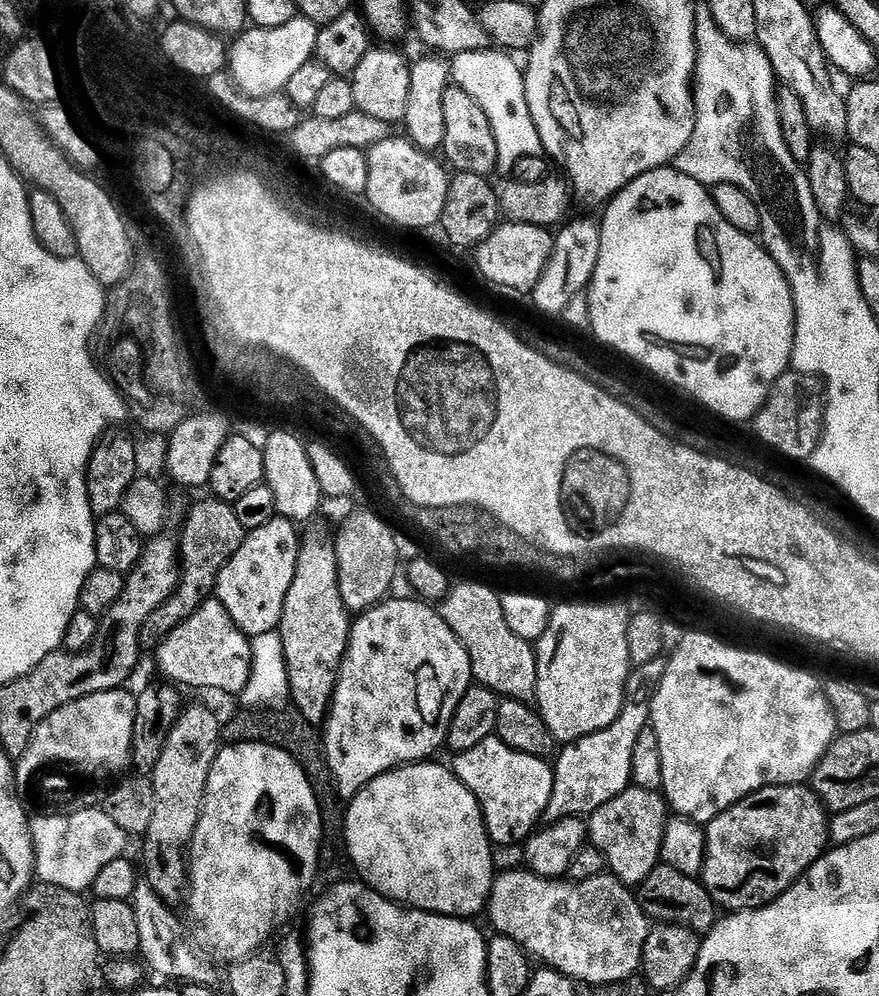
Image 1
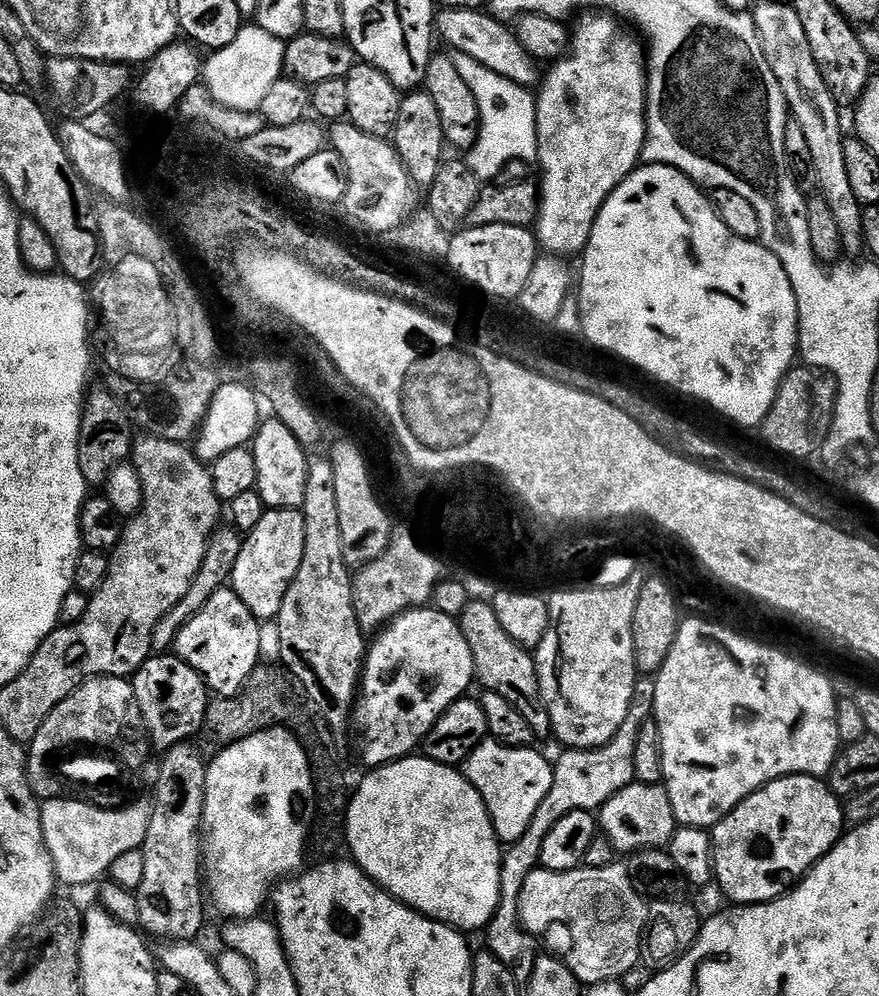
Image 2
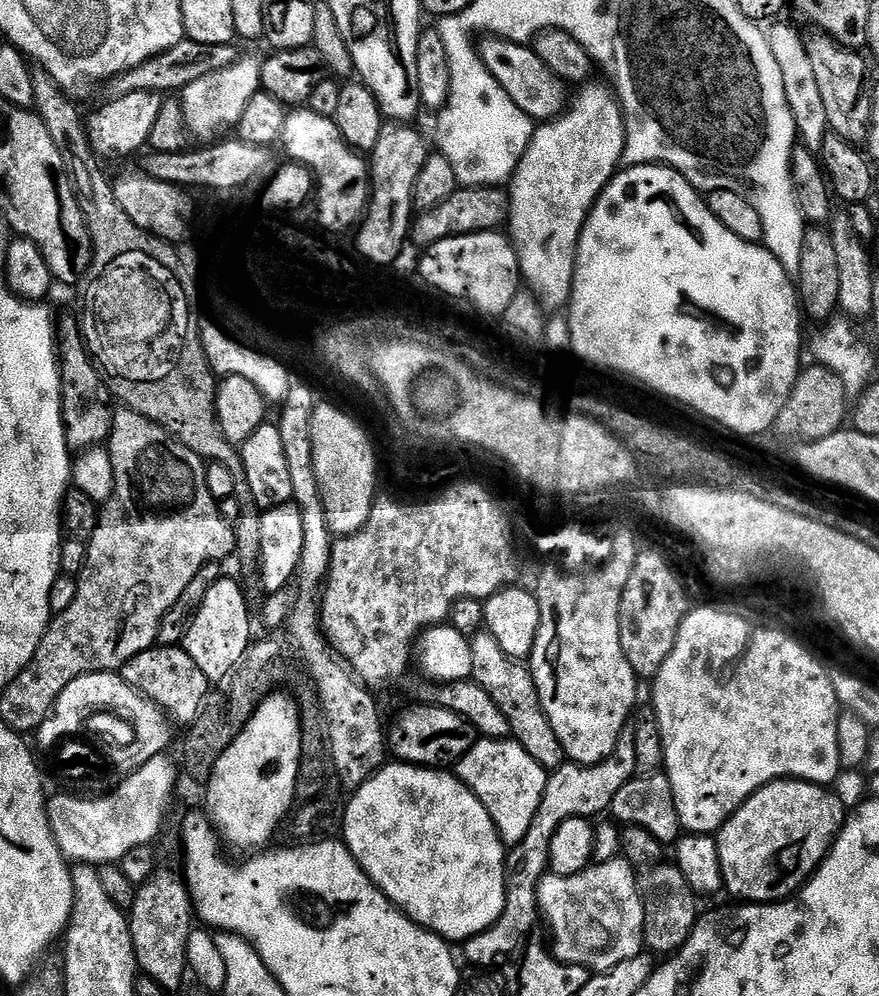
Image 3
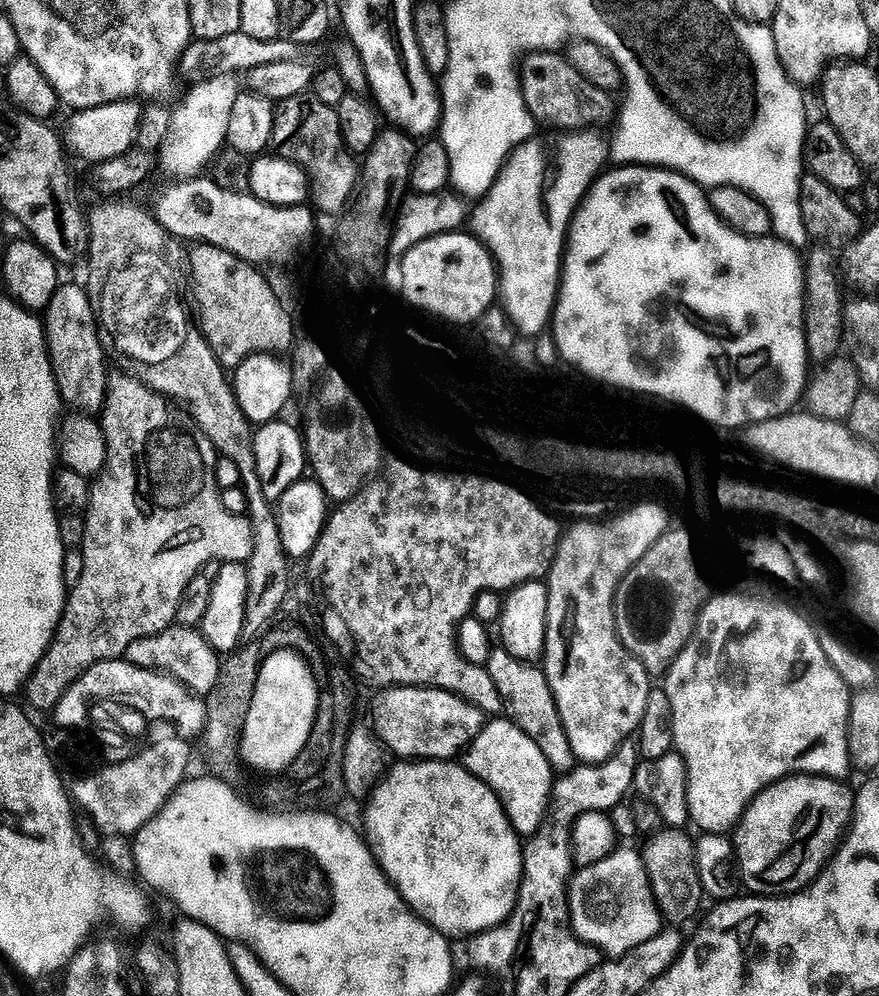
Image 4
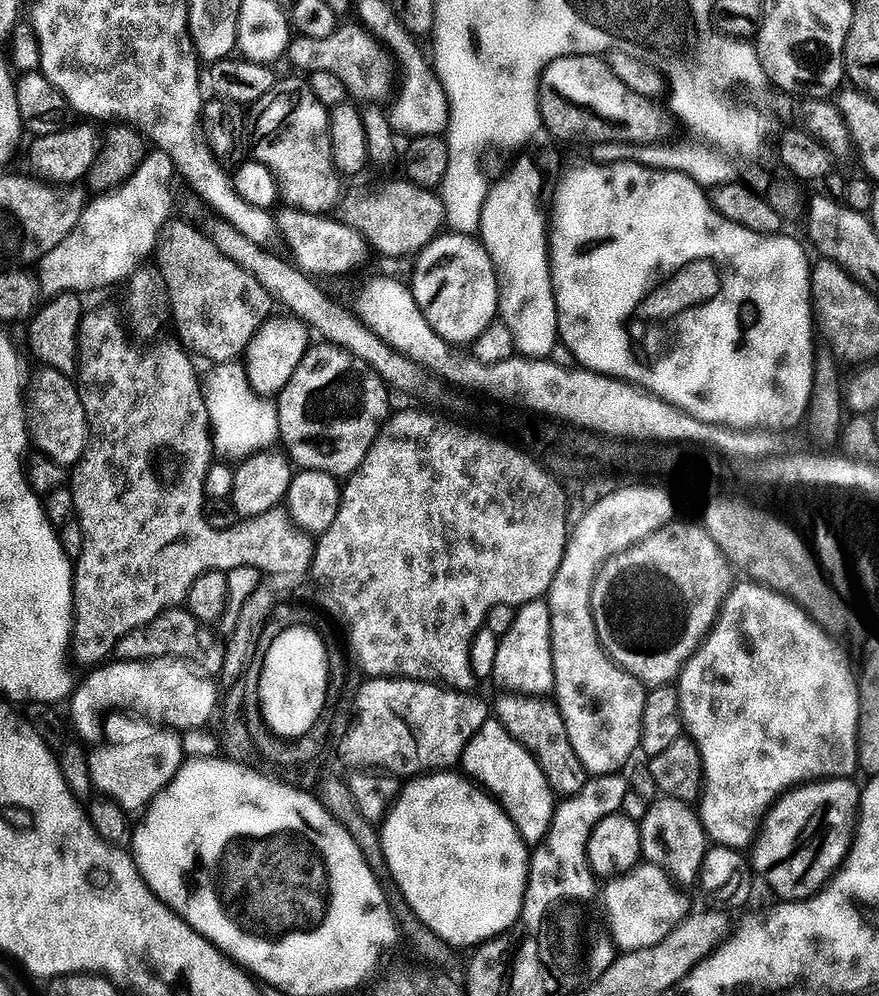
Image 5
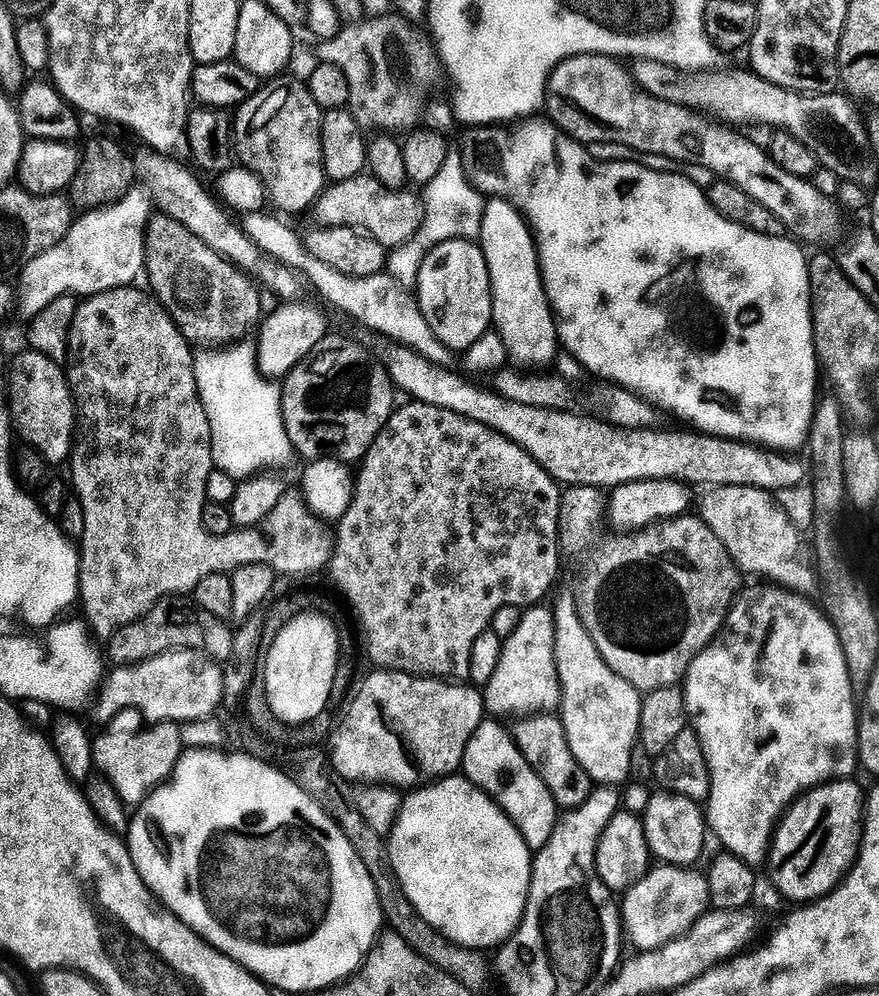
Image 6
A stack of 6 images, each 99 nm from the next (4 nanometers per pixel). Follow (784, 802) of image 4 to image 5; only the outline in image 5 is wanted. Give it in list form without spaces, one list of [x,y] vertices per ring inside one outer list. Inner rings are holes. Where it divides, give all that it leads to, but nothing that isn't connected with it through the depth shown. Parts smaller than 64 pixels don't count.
[[[828,778],[823,782],[809,782],[789,791],[772,805],[750,852],[750,863],[755,875],[760,876],[780,895],[784,902],[810,900],[840,871],[848,858],[848,851],[856,838],[860,815],[861,785],[848,778]]]

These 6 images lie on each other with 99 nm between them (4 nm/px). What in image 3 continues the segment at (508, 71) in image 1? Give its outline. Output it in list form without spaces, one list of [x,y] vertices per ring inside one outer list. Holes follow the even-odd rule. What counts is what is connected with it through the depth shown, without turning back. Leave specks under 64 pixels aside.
[[[456,64],[456,88],[448,87],[447,105],[439,112],[438,152],[453,164],[461,185],[500,186],[511,181],[534,135],[534,121],[512,101],[485,64]]]

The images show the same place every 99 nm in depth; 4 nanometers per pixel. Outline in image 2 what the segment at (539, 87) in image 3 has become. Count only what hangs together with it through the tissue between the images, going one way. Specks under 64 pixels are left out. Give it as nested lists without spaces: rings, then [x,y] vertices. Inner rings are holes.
[[[446,8],[443,11],[437,15],[436,30],[453,47],[453,51],[474,58],[505,81],[527,88],[539,85],[542,72],[538,70],[537,61],[533,60],[515,33],[509,27],[507,29],[501,19],[481,9]]]

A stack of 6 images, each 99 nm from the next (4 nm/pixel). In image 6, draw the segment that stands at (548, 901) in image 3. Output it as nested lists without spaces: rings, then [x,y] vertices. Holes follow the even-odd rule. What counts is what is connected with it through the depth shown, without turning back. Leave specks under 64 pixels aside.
[[[656,866],[623,897],[622,920],[632,934],[639,951],[652,952],[686,936],[710,908],[708,878],[691,867]]]

